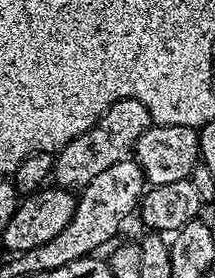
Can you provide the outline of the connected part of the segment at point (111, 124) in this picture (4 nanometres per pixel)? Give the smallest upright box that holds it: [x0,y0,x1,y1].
[52,100,152,190]

